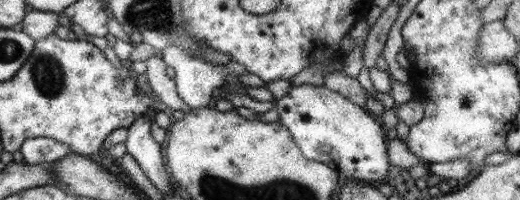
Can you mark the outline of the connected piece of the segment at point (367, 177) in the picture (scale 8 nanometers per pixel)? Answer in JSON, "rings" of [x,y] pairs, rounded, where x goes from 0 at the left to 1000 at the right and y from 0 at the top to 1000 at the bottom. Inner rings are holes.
{"rings":[[[562,425],[552,470],[527,510],[537,605],[558,655],[585,790],[619,810],[650,865],[717,920],[748,870],[748,780],[733,600],[704,540],[673,510],[625,425]]]}

